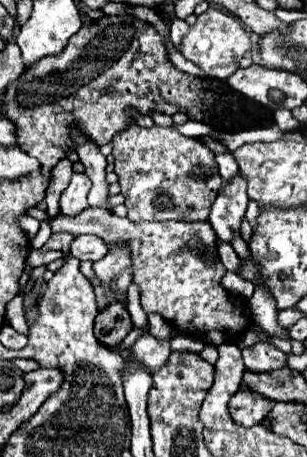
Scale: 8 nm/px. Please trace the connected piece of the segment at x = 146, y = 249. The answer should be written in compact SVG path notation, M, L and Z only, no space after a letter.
M86 208L78 216L58 214L46 218L52 232L72 232L72 234L94 234L102 238L108 246L126 246L132 256L132 282L140 288L140 302L146 314L162 314L166 322L182 336L202 338L204 334L218 330L226 340L238 340L244 330L252 328L252 314L248 302L240 296L228 292L220 278L226 276L226 268L218 256L218 238L210 222L130 222L128 218L118 218L104 208Z

